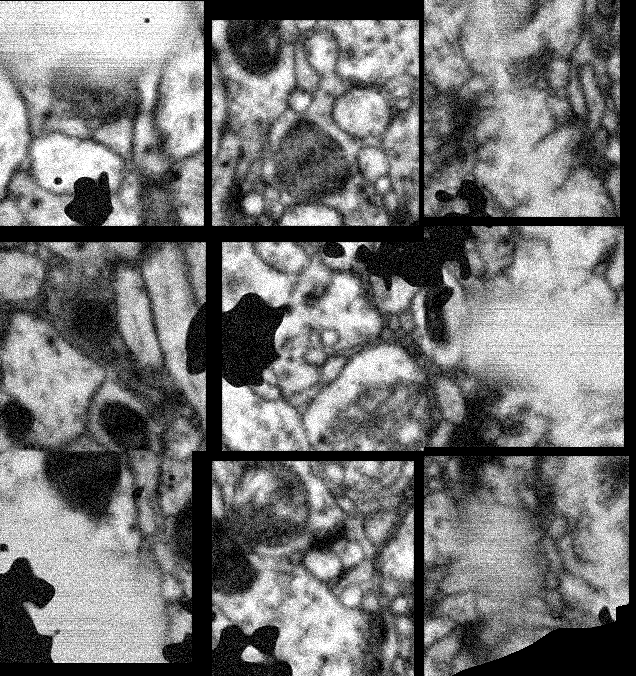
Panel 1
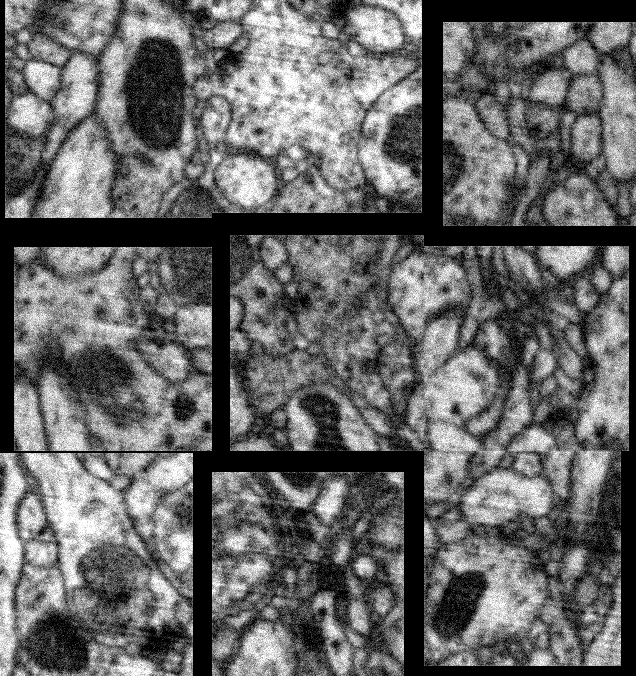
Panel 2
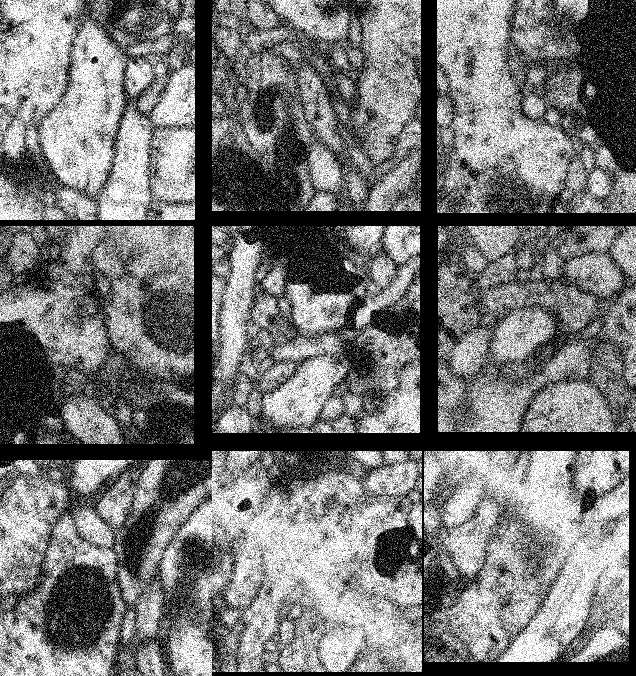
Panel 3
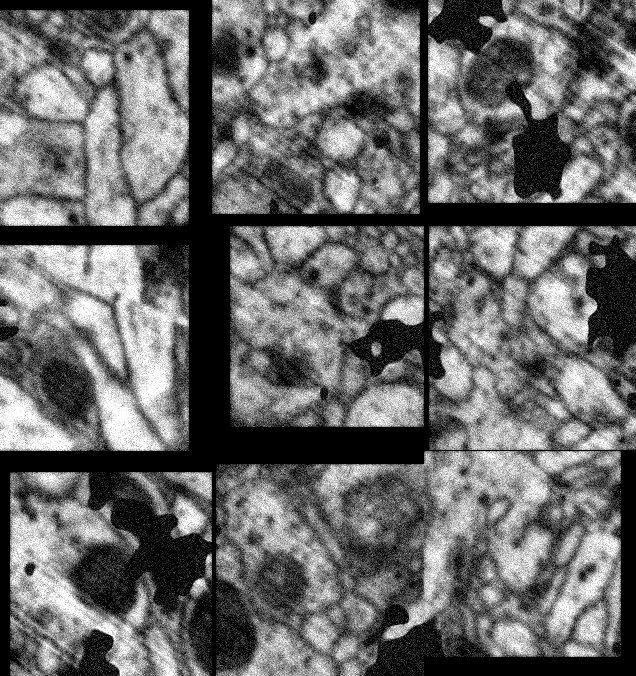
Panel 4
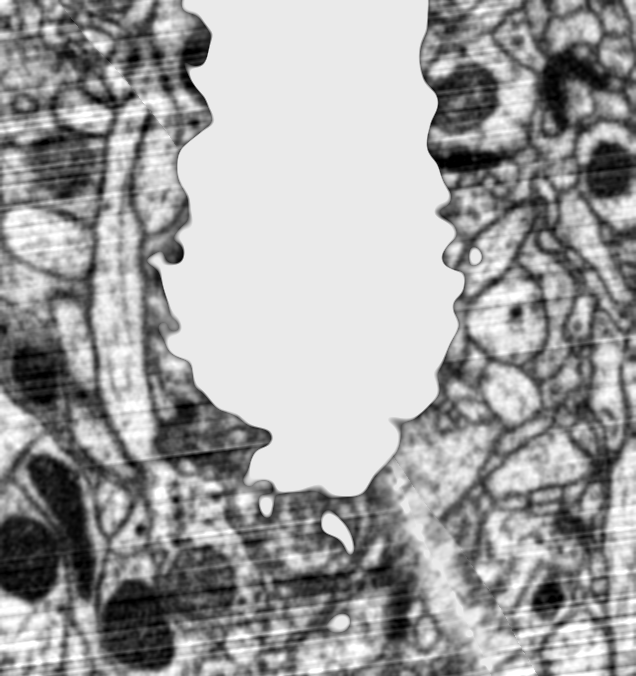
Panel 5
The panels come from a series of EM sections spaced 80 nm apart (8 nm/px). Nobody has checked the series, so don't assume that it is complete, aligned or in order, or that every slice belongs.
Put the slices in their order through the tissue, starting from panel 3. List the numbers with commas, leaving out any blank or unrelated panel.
3, 4, 5, 1, 2

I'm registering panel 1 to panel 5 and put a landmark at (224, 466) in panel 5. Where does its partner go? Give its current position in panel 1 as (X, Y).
(302, 388)

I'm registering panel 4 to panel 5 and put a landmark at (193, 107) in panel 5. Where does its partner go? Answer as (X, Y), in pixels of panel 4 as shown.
(216, 96)

